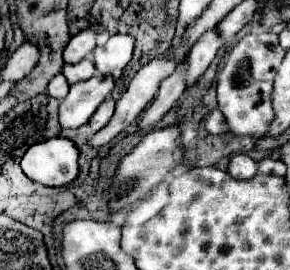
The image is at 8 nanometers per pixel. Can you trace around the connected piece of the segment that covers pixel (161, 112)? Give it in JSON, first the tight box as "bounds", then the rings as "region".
{"bounds":[136,61,186,133],"region":[[[184,61],[178,63],[176,71],[162,81],[156,97],[152,99],[152,105],[144,111],[140,123],[136,125],[136,133],[138,131],[150,131],[152,127],[156,127],[160,123],[160,119],[174,107],[174,103],[178,101],[178,97],[182,95],[182,91],[186,89],[184,85]]]}

